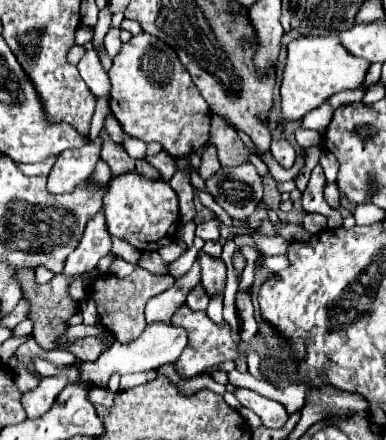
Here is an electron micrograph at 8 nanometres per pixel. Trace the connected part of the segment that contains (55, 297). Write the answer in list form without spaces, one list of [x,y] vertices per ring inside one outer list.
[[[20,270],[18,278],[22,278],[22,292],[24,292],[22,296],[30,302],[30,316],[28,318],[34,322],[34,340],[44,350],[56,350],[60,338],[64,336],[64,332],[68,328],[68,320],[80,310],[76,300],[68,294],[68,286],[76,278],[68,278],[64,274],[58,274],[44,286],[38,286],[34,282],[34,272],[32,270]]]

